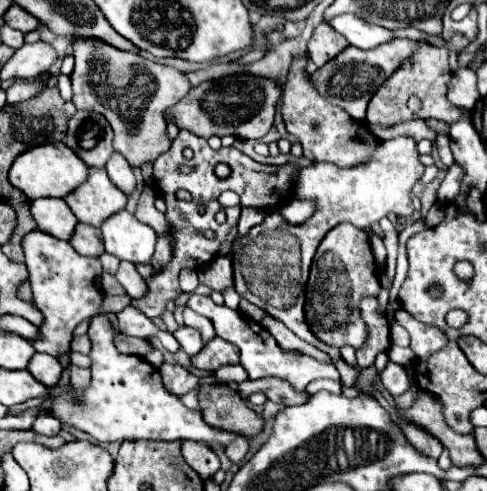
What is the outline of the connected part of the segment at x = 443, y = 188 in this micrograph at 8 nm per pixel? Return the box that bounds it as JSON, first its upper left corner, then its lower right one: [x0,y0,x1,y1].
[438,164,464,204]

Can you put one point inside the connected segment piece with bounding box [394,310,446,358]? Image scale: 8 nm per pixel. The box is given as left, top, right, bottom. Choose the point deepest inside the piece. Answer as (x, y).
(426, 340)

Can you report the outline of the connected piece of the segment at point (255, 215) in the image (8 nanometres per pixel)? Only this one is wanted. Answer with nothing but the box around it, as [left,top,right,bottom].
[233,207,264,245]

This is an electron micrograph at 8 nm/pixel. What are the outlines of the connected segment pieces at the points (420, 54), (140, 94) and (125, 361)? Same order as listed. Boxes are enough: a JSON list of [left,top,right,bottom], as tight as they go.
[[366,34,468,126],[70,38,192,166],[48,314,240,446]]

